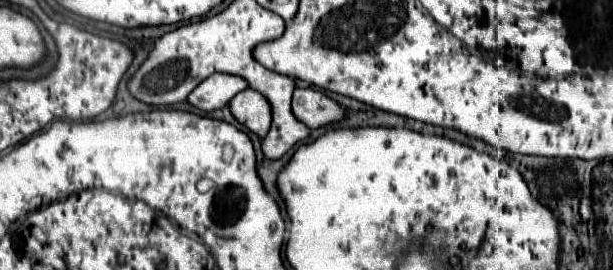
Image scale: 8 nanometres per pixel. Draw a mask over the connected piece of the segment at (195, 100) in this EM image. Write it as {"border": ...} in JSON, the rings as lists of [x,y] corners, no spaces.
{"border":[[[215,73],[207,77],[195,91],[191,91],[191,95],[187,97],[187,103],[199,111],[211,113],[215,109],[225,107],[233,99],[233,95],[237,95],[245,87],[247,83],[243,83],[239,77]]]}

